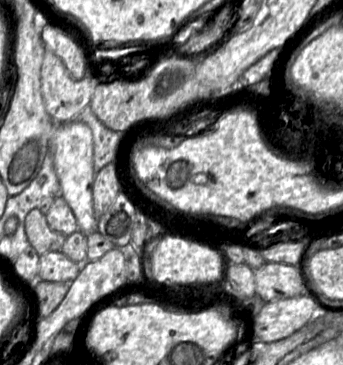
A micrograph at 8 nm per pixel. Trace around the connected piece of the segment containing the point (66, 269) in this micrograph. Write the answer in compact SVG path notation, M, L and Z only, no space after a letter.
M62 251L48 252L39 258L38 280L73 281L81 265L68 258Z

